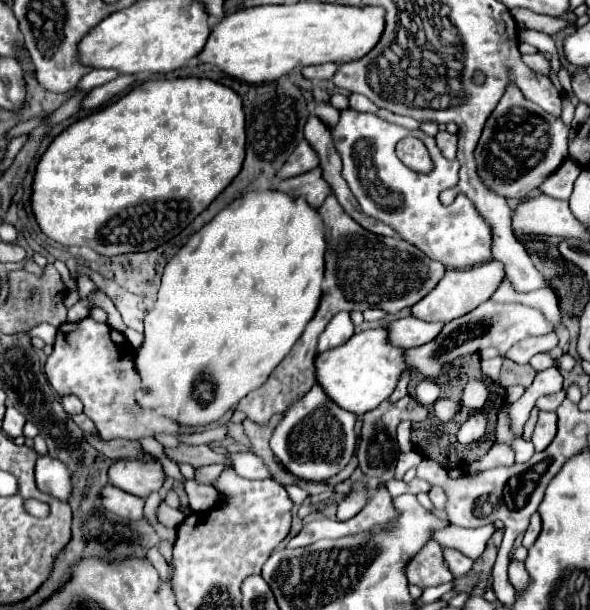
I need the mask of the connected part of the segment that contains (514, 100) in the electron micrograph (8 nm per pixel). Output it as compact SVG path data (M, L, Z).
M509 86L489 116L477 144L477 168L483 182L505 198L525 198L567 158L571 128L561 118L529 102L515 86Z

